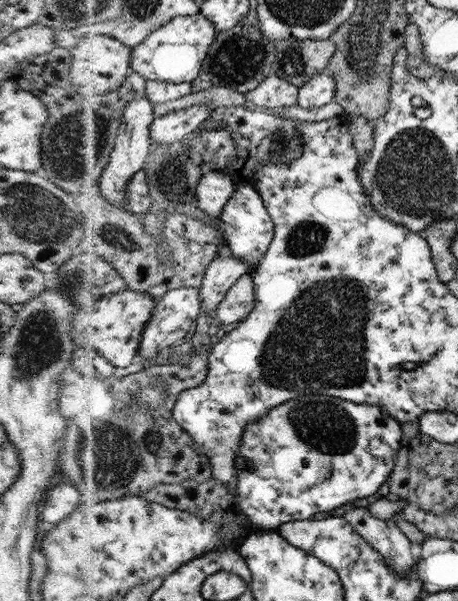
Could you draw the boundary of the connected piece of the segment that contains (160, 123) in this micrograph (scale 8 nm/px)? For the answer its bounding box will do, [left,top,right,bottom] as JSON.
[151,104,217,146]

